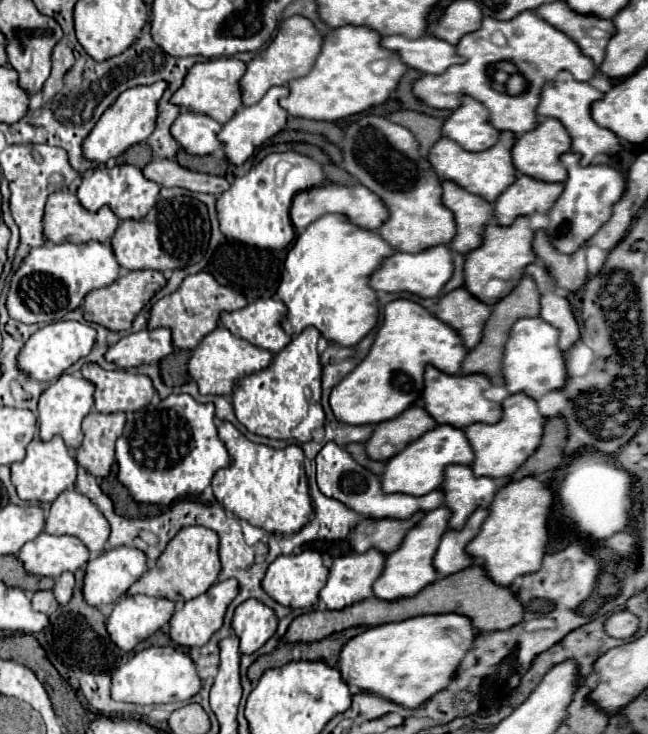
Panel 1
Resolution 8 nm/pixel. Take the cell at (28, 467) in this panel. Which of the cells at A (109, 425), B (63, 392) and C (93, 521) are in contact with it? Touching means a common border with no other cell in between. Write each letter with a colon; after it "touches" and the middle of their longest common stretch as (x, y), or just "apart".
A: touches (75, 459)
B: touches (61, 438)
C: touches (61, 492)

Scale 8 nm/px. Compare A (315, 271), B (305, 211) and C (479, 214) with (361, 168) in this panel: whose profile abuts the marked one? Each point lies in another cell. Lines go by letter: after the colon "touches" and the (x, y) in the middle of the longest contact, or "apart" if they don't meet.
A: touches (385, 241)
B: touches (381, 202)
C: touches (450, 212)

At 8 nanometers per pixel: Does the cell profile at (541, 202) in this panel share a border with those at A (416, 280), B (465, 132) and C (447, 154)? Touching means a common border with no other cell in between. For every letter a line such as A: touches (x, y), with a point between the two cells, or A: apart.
A: apart
B: apart
C: touches (505, 189)

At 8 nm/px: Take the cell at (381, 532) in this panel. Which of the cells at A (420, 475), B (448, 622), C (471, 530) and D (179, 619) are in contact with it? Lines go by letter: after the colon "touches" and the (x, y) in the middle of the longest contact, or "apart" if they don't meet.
A: apart
B: apart
C: apart
D: apart

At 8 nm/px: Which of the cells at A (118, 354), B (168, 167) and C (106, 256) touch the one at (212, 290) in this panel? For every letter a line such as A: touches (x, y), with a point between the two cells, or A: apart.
A: touches (169, 330)
B: apart
C: apart

